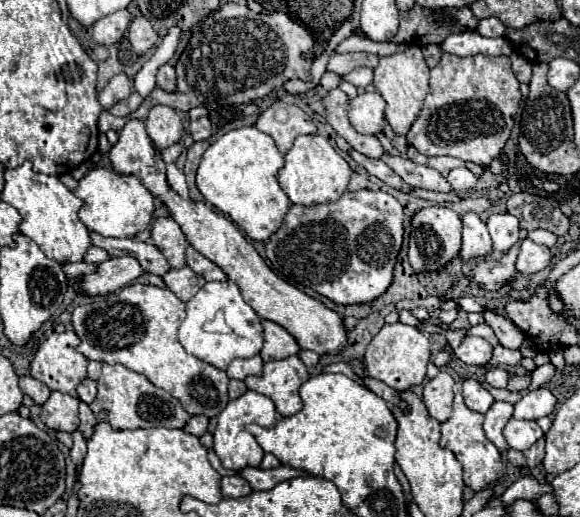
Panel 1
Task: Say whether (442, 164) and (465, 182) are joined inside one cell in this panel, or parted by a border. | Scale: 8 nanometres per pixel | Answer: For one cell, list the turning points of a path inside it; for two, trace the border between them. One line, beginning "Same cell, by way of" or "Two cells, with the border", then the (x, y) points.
Two cells, with the border (447, 178), (447, 175), (453, 169), (469, 166)

